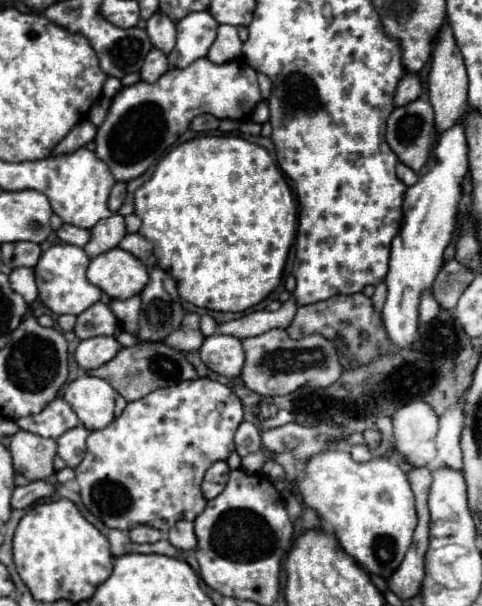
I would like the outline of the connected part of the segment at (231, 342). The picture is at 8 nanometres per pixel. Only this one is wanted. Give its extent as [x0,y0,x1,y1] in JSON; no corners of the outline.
[200,334,244,378]

